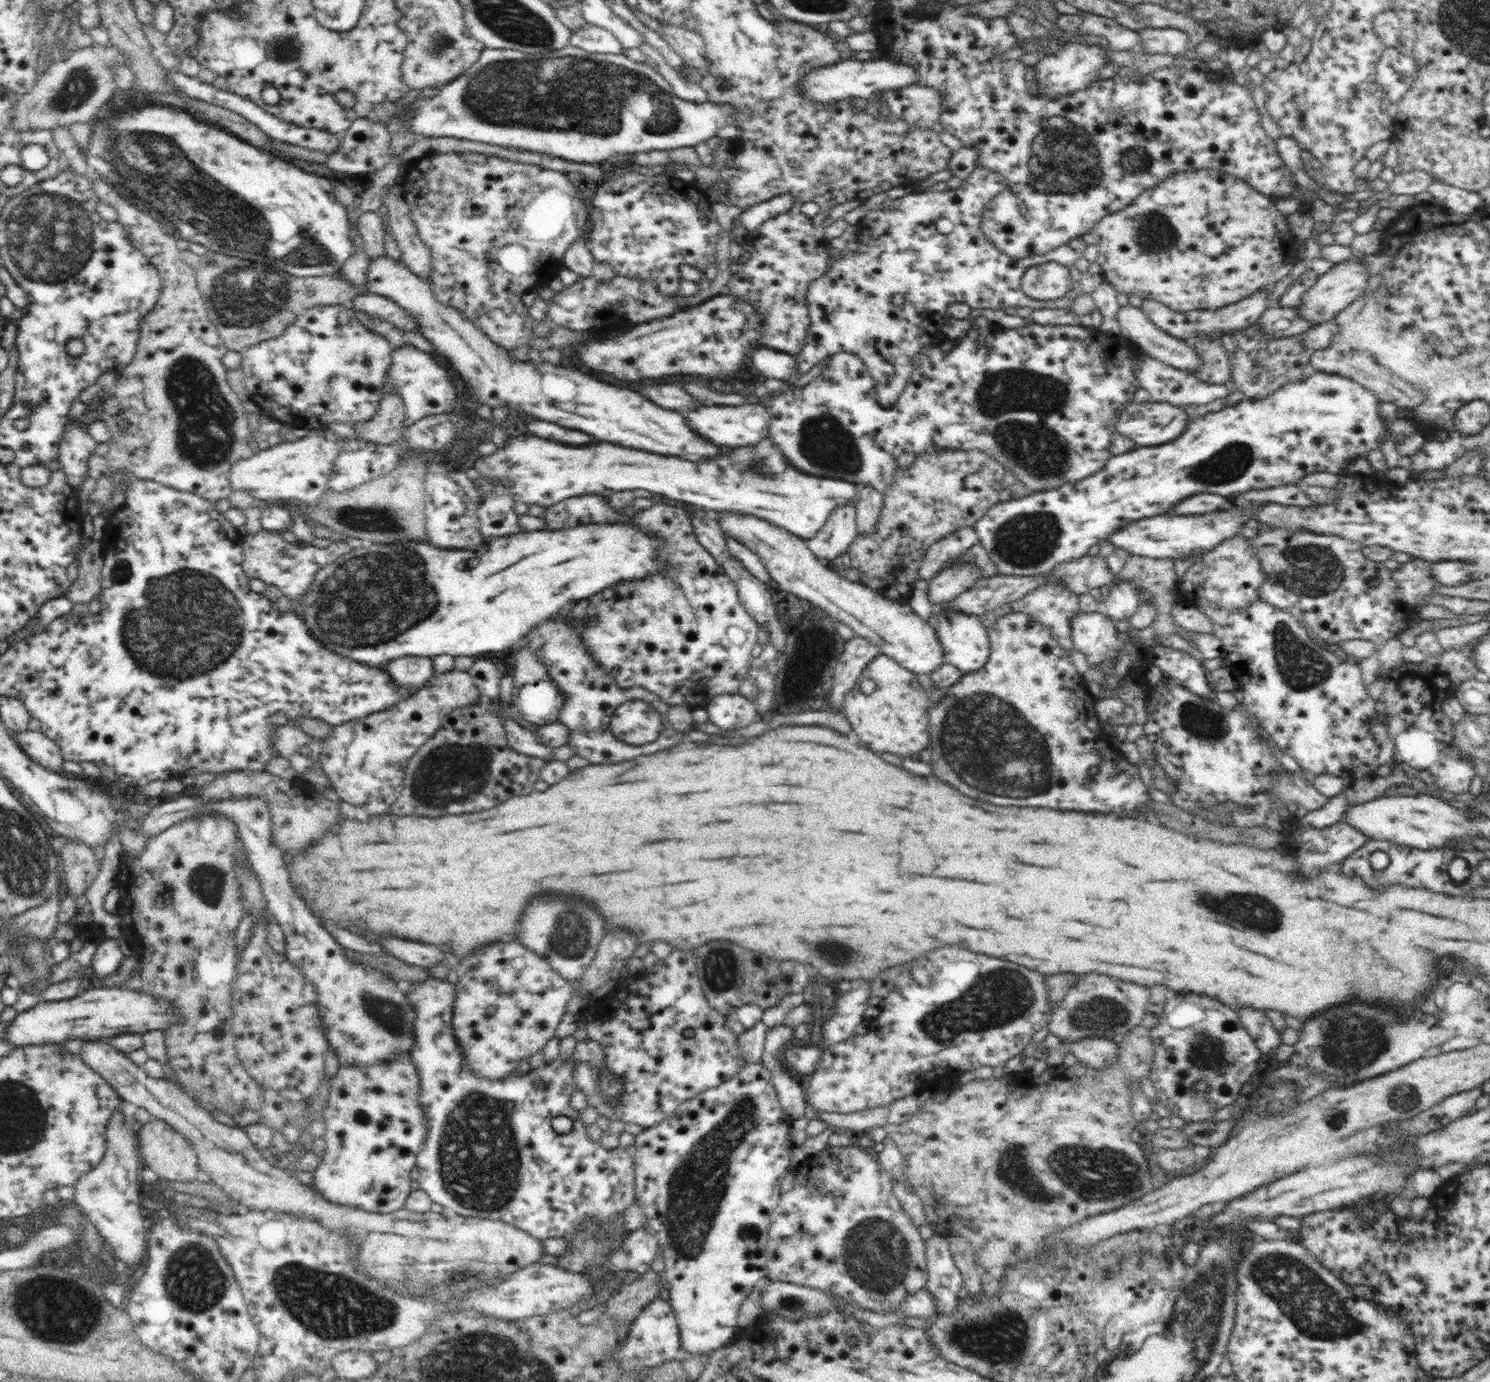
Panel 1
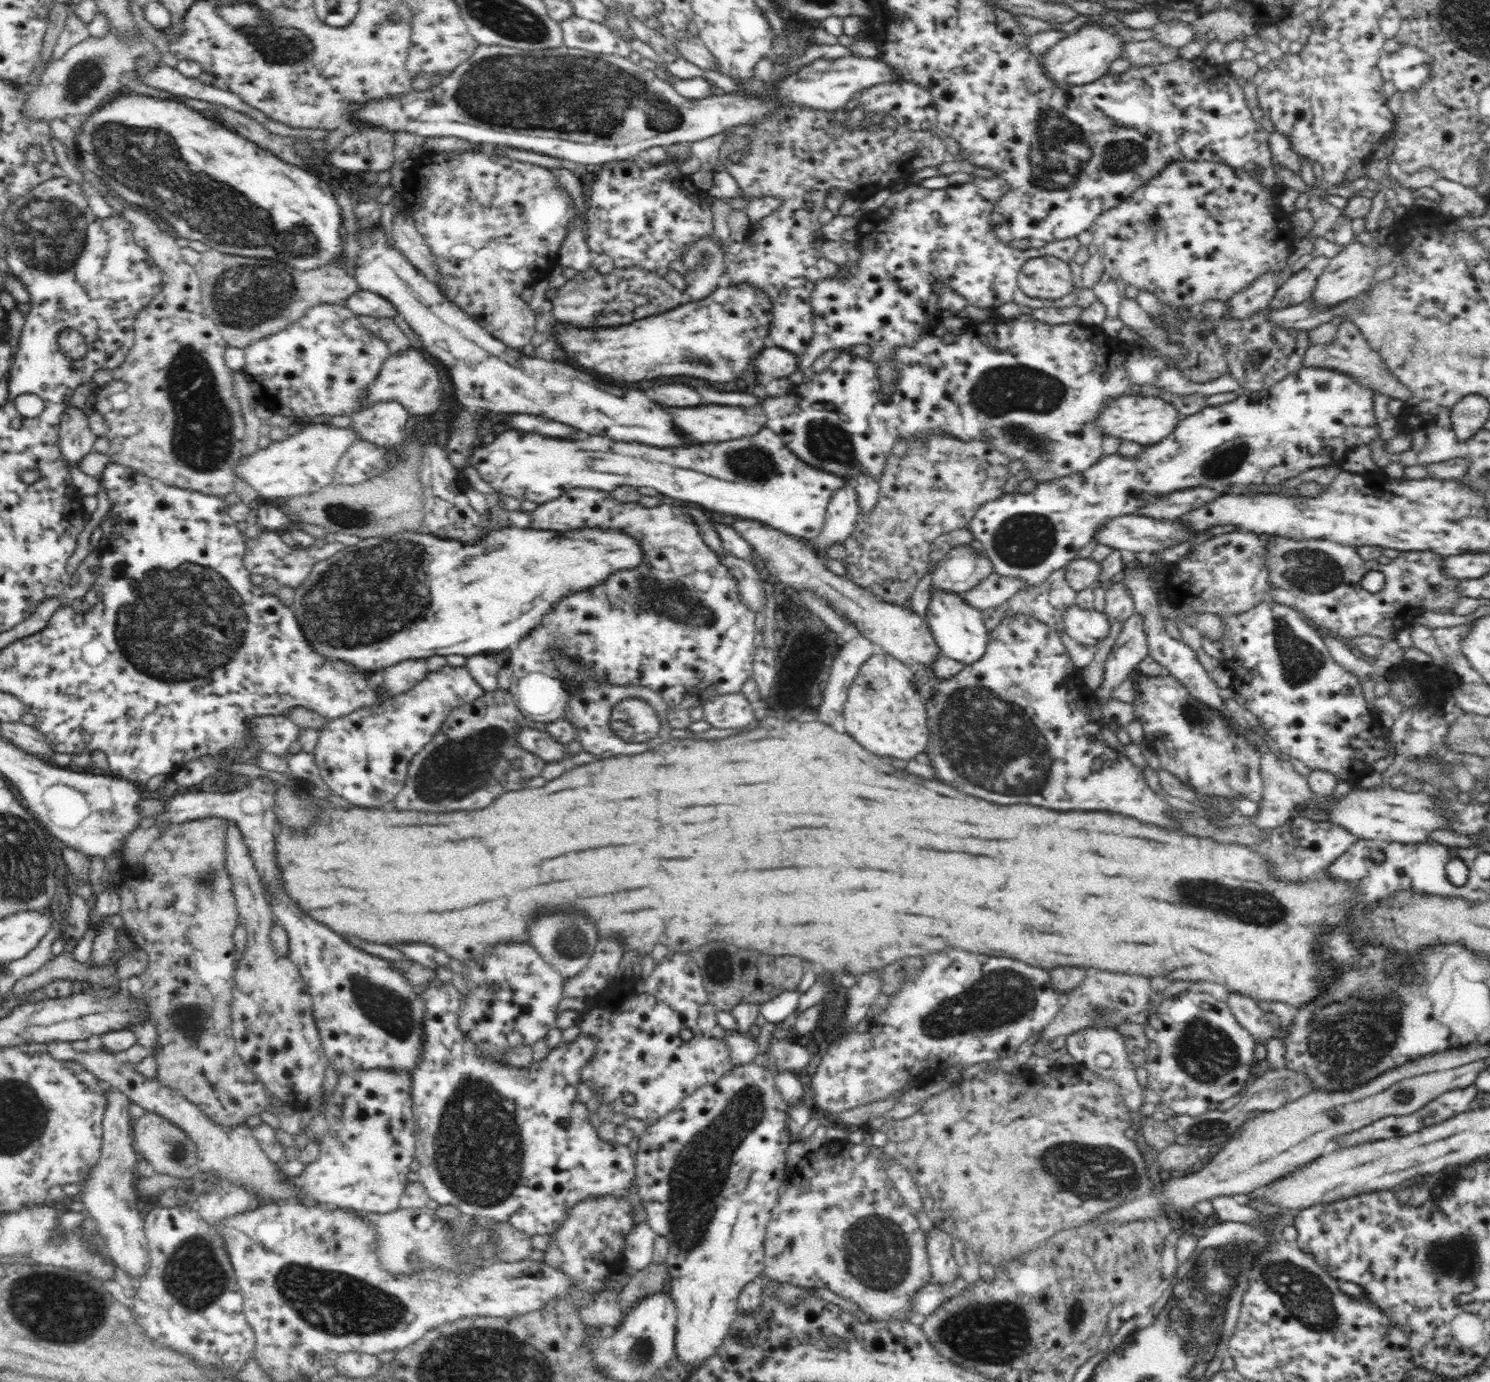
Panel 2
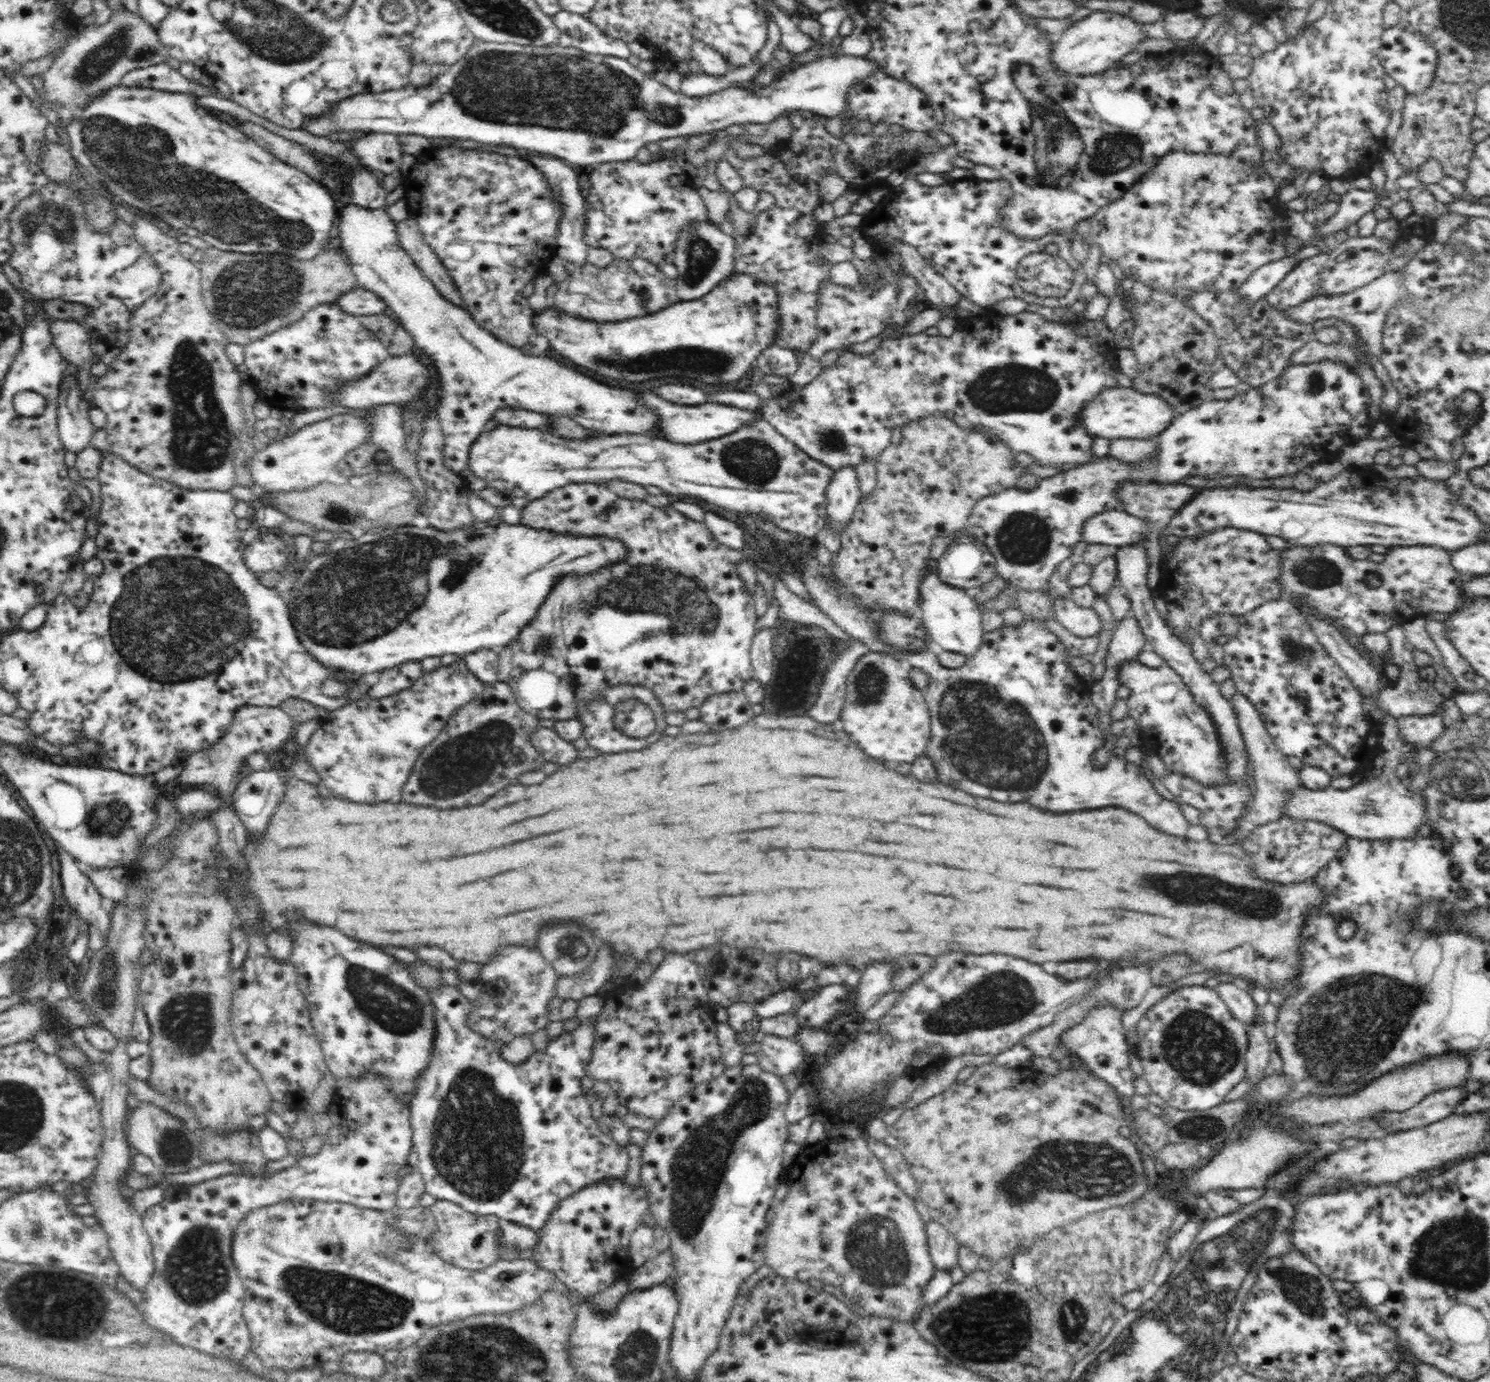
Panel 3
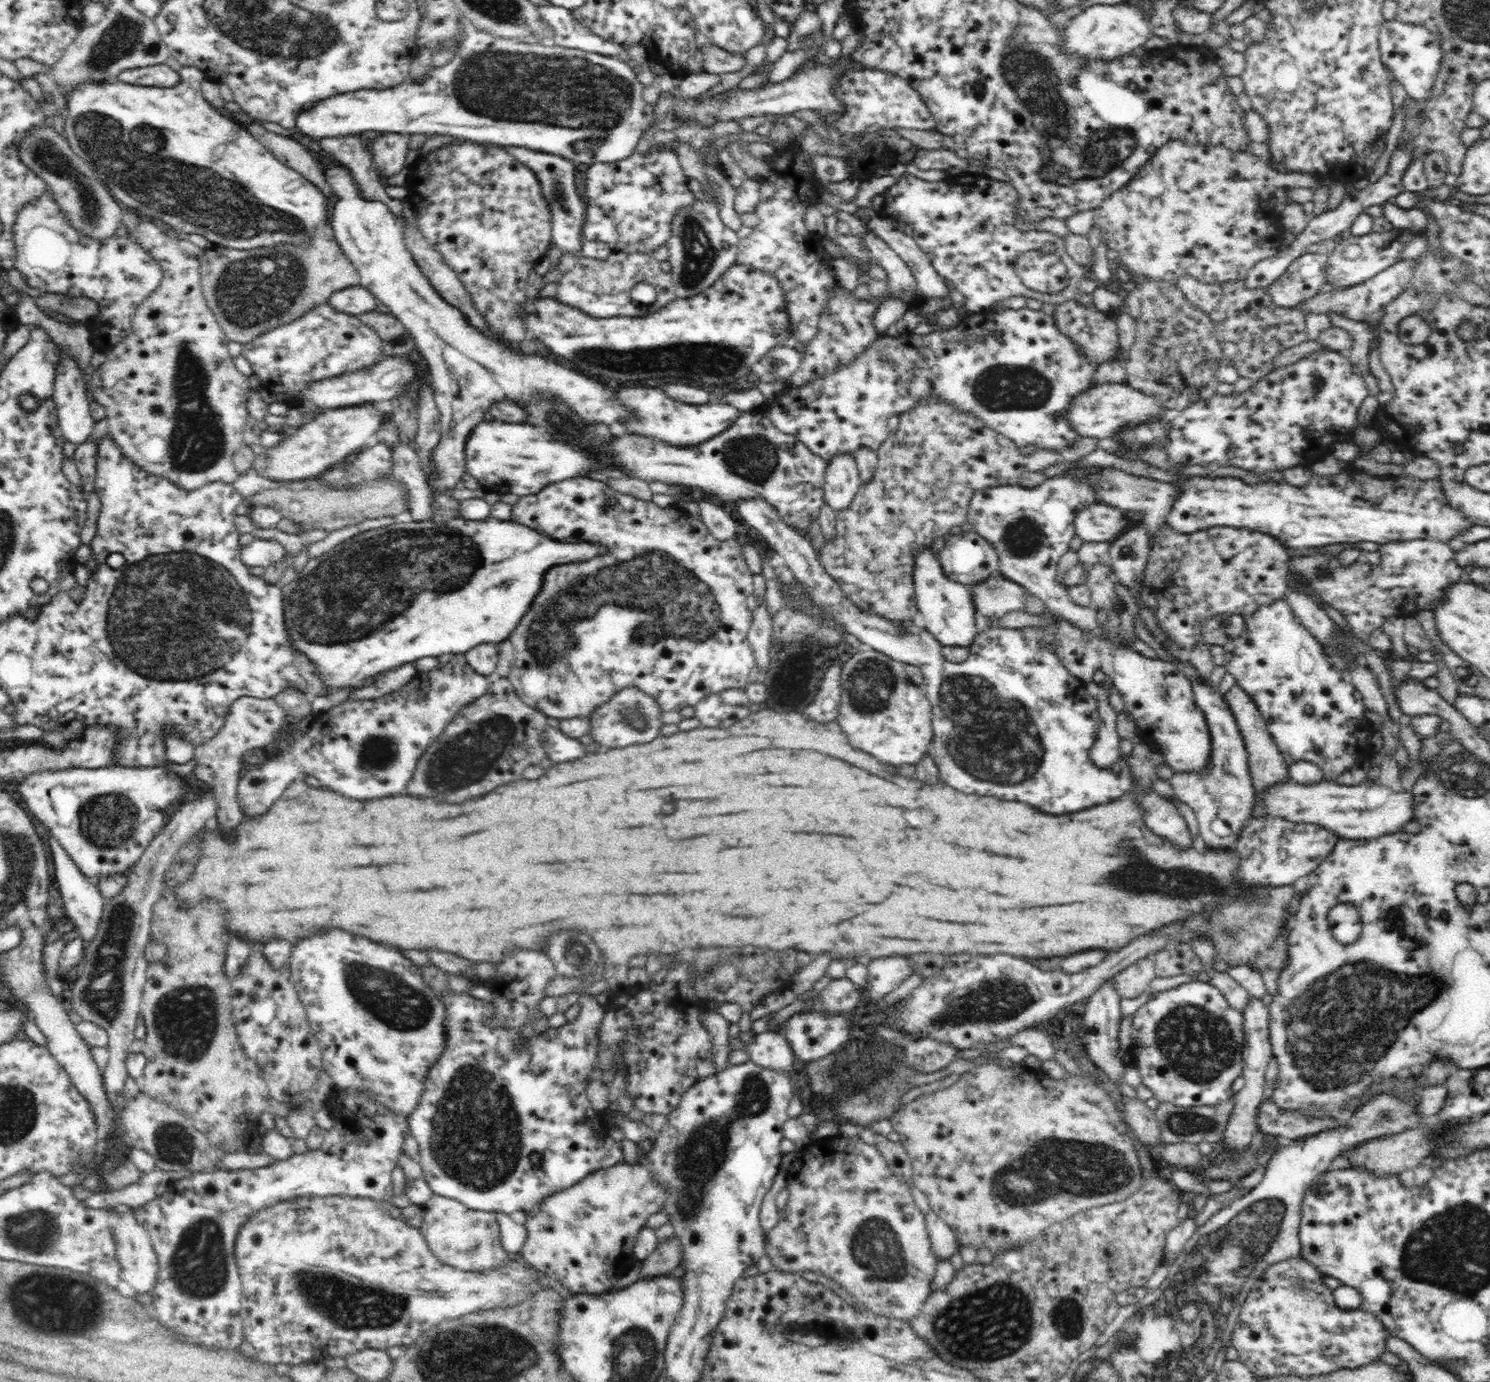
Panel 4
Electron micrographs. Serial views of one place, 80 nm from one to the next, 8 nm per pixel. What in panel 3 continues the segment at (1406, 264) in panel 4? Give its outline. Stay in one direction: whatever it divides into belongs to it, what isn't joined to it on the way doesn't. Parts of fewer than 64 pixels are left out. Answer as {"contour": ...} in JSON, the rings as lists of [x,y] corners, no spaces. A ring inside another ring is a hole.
{"contour":[[[1402,270],[1395,272],[1384,273],[1378,278],[1362,286],[1352,290],[1352,292],[1346,292],[1346,294],[1336,294],[1336,296],[1326,296],[1325,294],[1318,294],[1304,302],[1301,302],[1298,306],[1293,306],[1283,310],[1283,313],[1290,320],[1301,322],[1302,324],[1314,324],[1316,320],[1324,320],[1324,318],[1335,318],[1336,320],[1345,321],[1353,326],[1357,330],[1357,336],[1361,336],[1365,346],[1367,347],[1366,354],[1368,362],[1373,368],[1376,377],[1382,383],[1382,389],[1384,389],[1384,396],[1382,396],[1382,404],[1380,404],[1380,410],[1385,414],[1395,413],[1399,407],[1400,394],[1397,388],[1391,382],[1389,373],[1385,369],[1385,366],[1381,361],[1382,352],[1382,328],[1384,328],[1384,322],[1386,322],[1386,314],[1384,314],[1384,308],[1388,308],[1392,304],[1392,300],[1396,298],[1400,286],[1403,282]]]}

